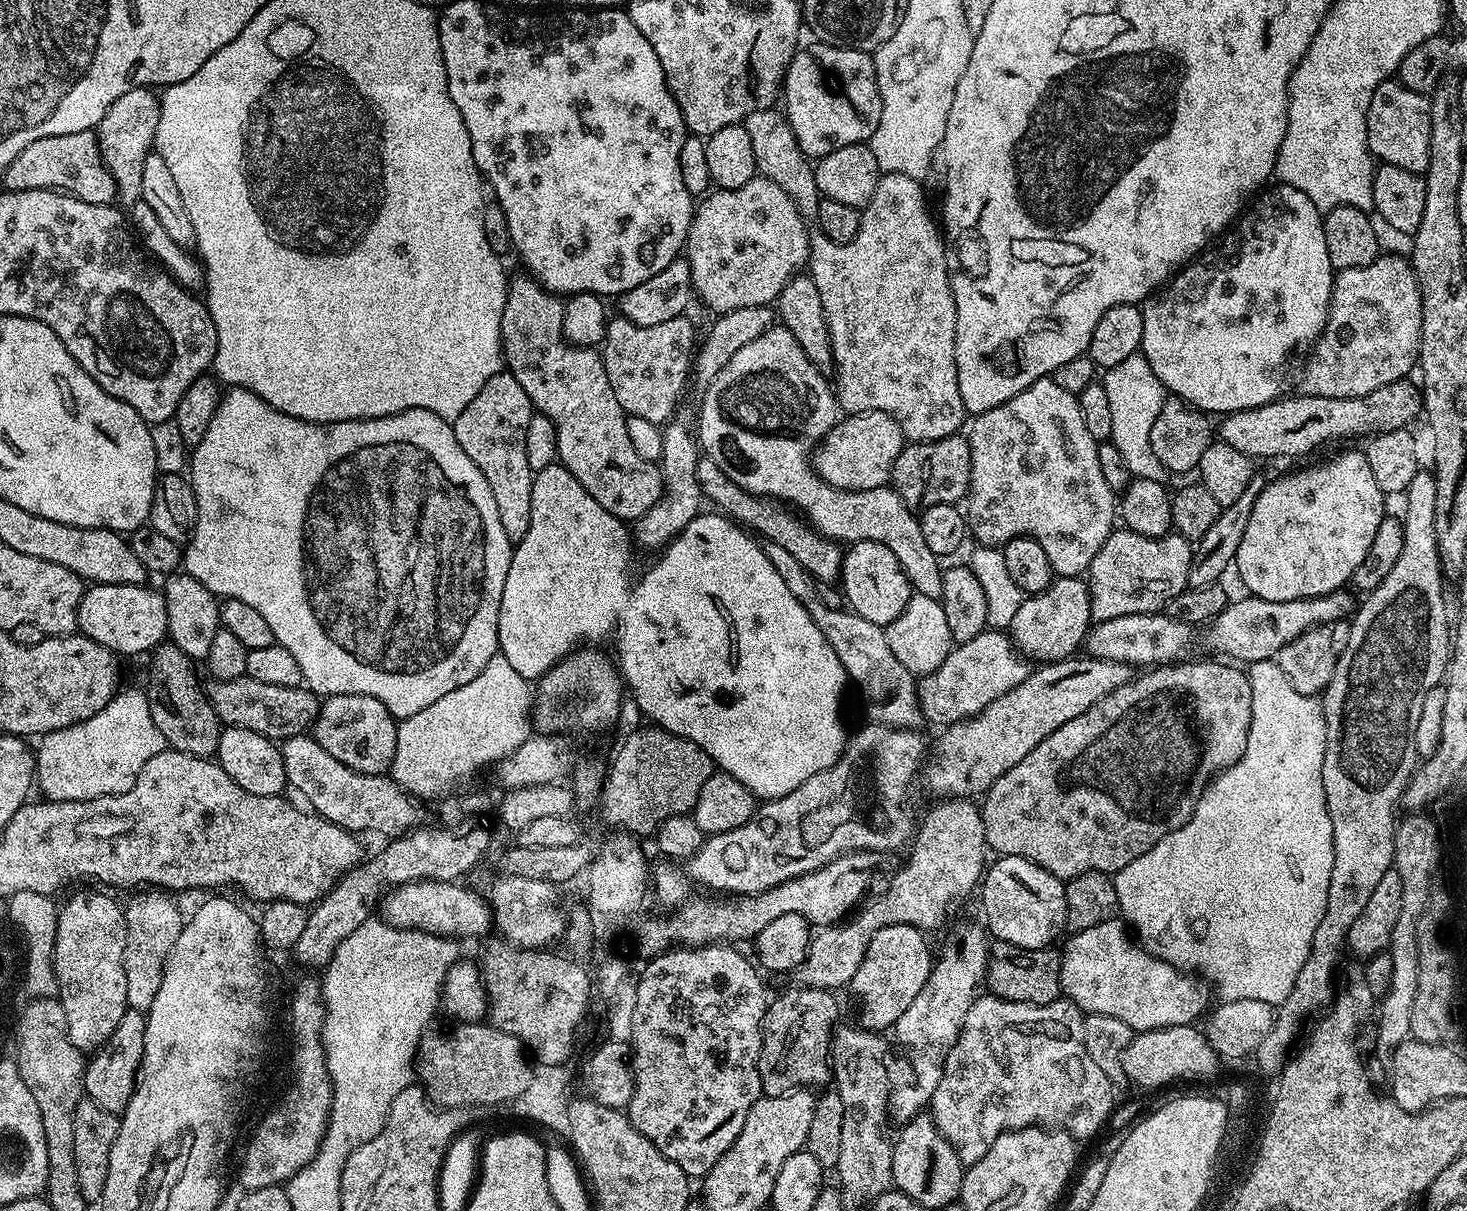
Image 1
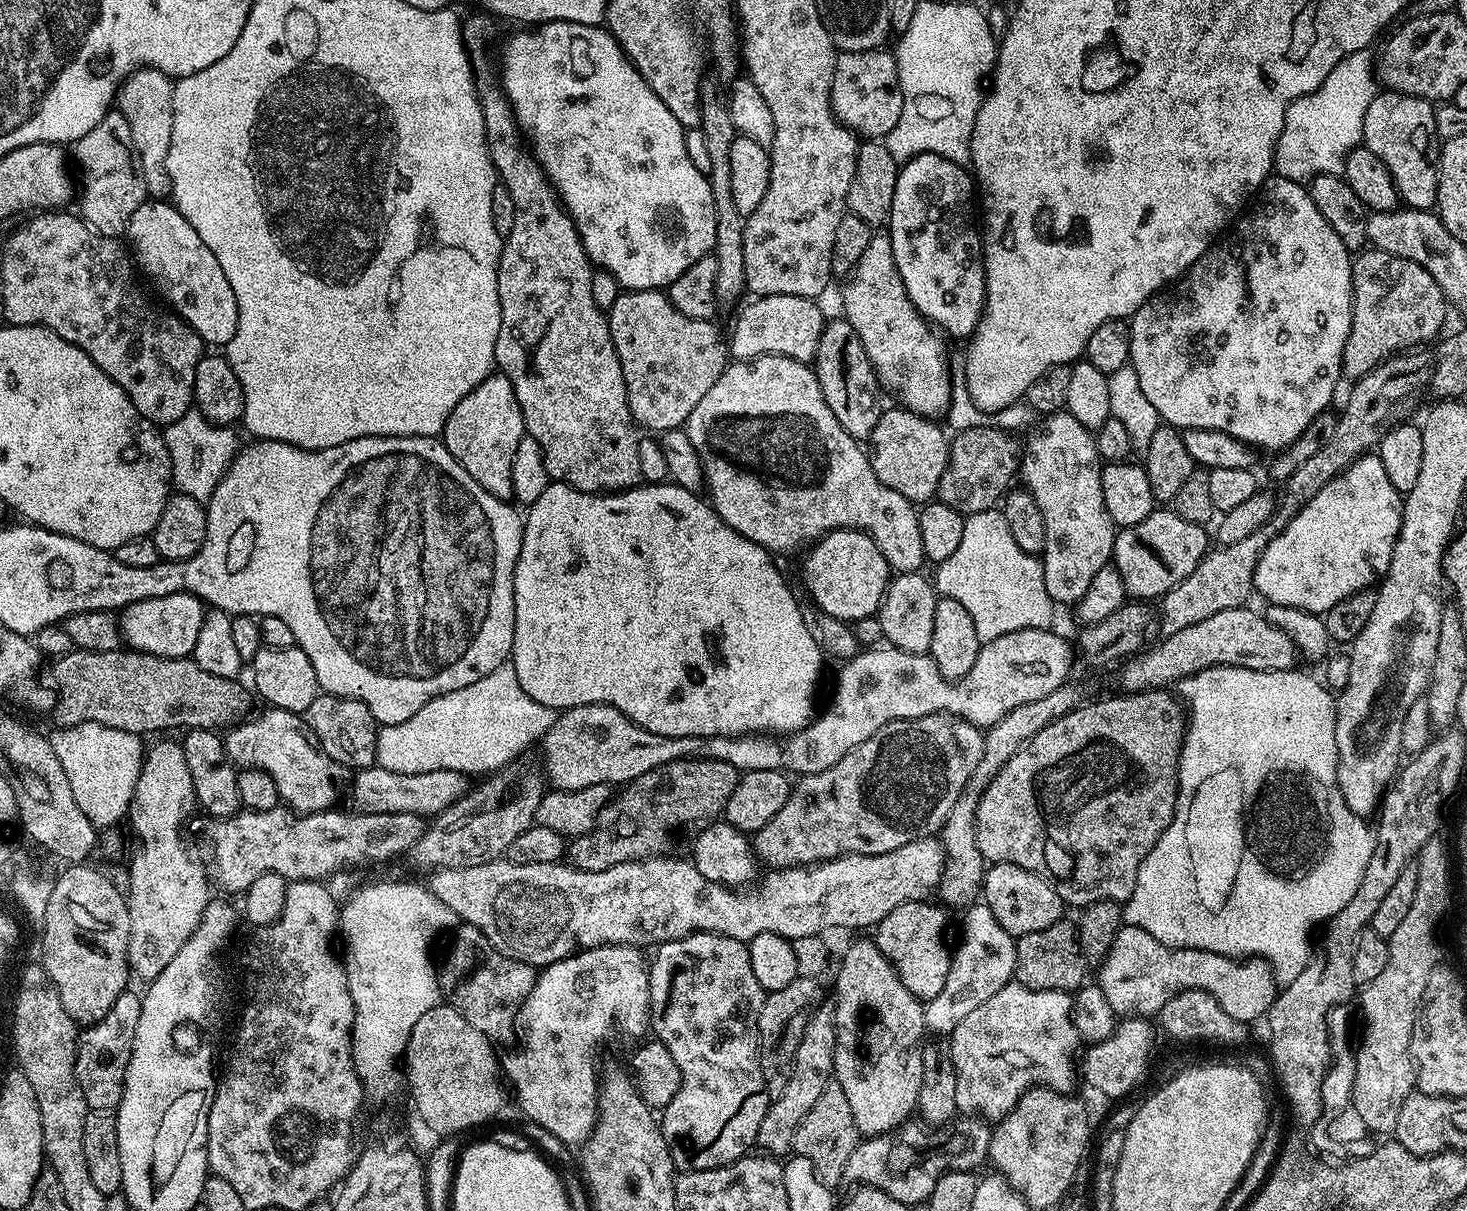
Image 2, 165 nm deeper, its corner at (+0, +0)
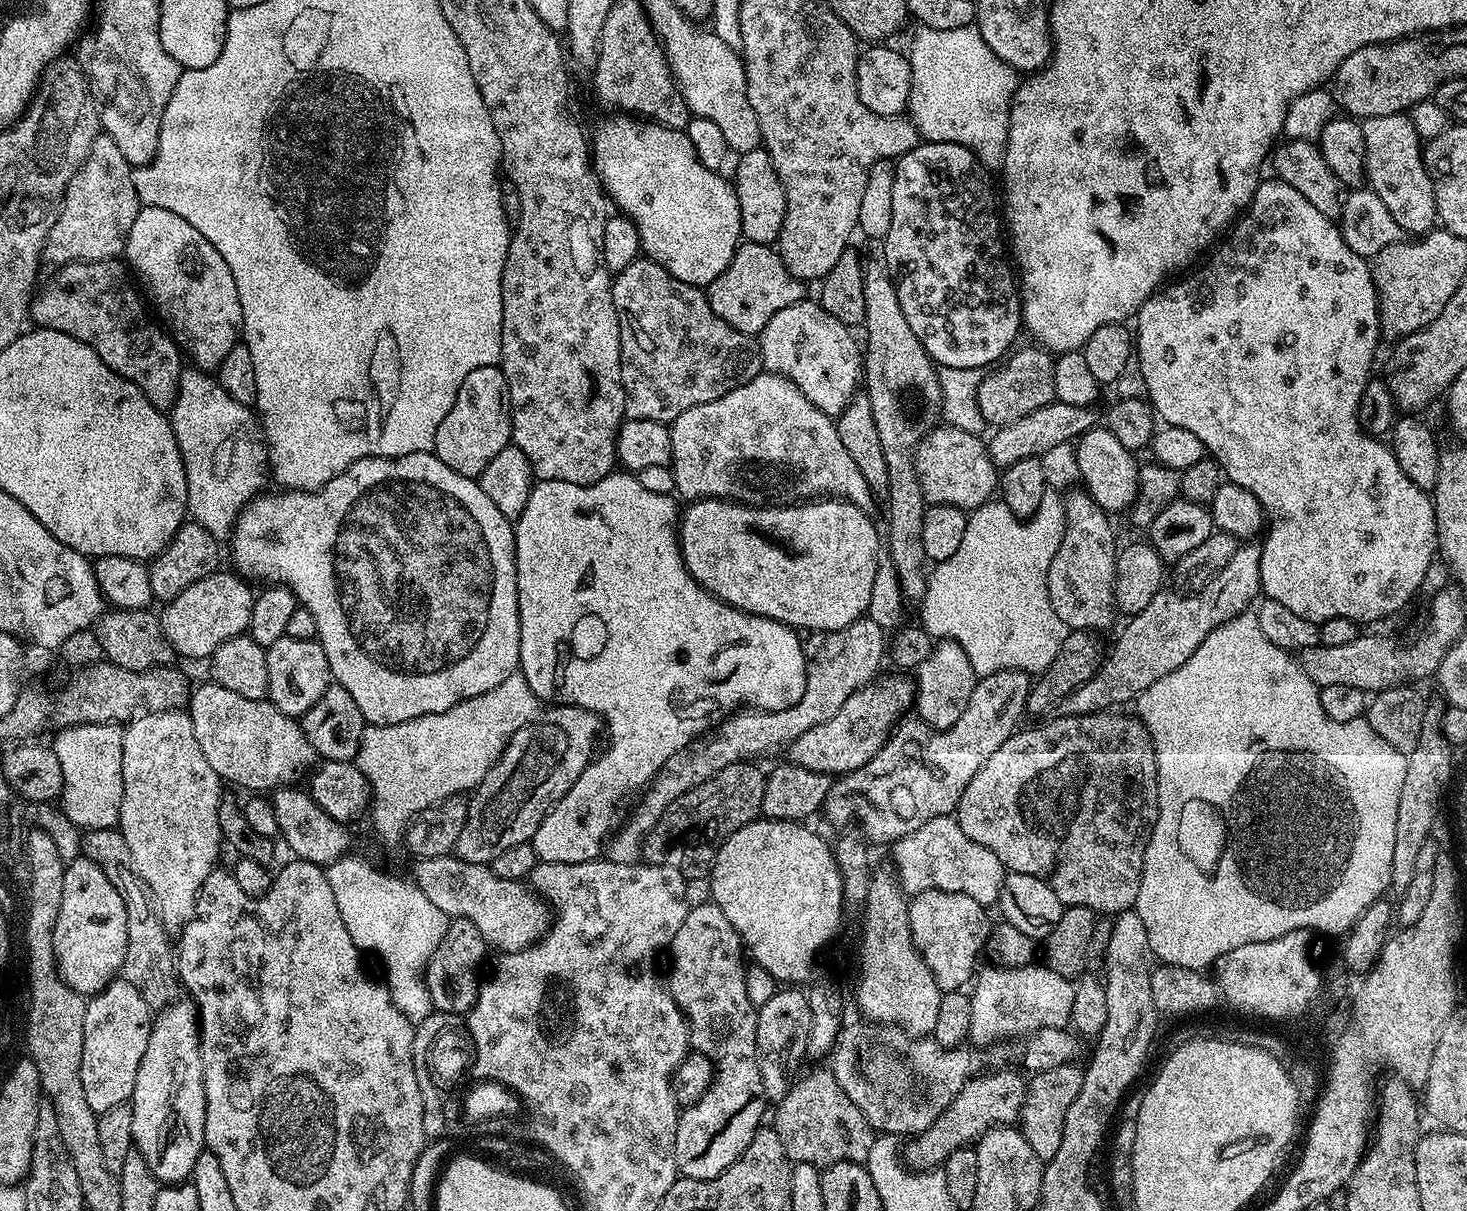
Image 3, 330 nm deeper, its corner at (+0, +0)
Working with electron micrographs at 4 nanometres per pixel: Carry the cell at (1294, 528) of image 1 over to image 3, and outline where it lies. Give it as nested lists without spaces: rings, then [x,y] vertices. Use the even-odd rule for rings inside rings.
[[[1275,178],[1267,180],[1256,185],[1251,204],[1227,233],[1228,241],[1197,272],[1189,271],[1185,280],[1161,287],[1140,307],[1134,317],[1134,356],[1140,362],[1146,399],[1157,417],[1165,425],[1198,434],[1211,459],[1219,462],[1225,477],[1231,483],[1242,486],[1242,490],[1250,490],[1270,517],[1266,535],[1260,544],[1260,587],[1263,595],[1274,602],[1282,602],[1282,606],[1294,610],[1298,618],[1312,620],[1317,625],[1330,618],[1348,618],[1364,626],[1402,611],[1419,590],[1420,583],[1427,578],[1432,556],[1434,560],[1438,552],[1436,505],[1429,493],[1414,486],[1414,482],[1402,474],[1391,447],[1383,439],[1365,431],[1359,422],[1359,406],[1373,375],[1372,359],[1376,356],[1376,343],[1382,340],[1380,310],[1369,261],[1354,254],[1354,250],[1346,246],[1339,227],[1322,214],[1322,210],[1310,206],[1310,202],[1306,202],[1294,186]],[[1304,544],[1328,544],[1324,552],[1332,552],[1332,560],[1336,560],[1336,564],[1332,564],[1332,572],[1320,572],[1320,576],[1348,576],[1348,568],[1352,568],[1352,580],[1356,580],[1356,584],[1320,584],[1316,568],[1312,568],[1312,576],[1308,576],[1308,572],[1296,572],[1296,568],[1300,568],[1300,564],[1296,564],[1296,556],[1304,552]]]

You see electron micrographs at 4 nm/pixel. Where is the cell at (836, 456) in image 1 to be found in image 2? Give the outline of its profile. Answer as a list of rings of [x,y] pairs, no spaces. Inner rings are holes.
[[[903,406],[885,407],[880,414],[878,426],[870,437],[870,459],[878,482],[898,490],[902,498],[923,506],[936,496],[942,474],[948,465],[949,437],[939,428],[935,419],[919,416]]]

